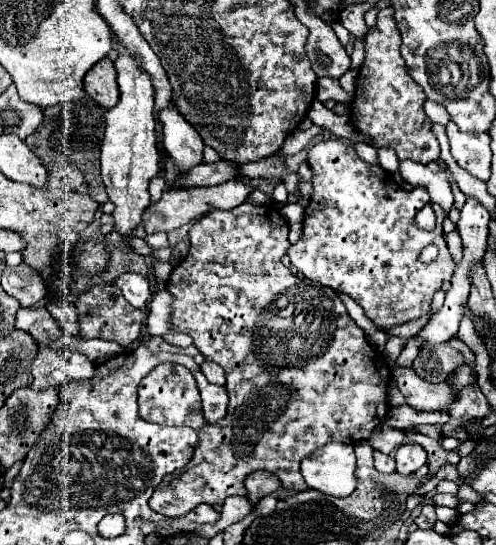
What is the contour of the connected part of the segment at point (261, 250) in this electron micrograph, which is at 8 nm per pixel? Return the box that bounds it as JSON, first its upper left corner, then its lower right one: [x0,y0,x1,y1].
[150,204,388,518]

